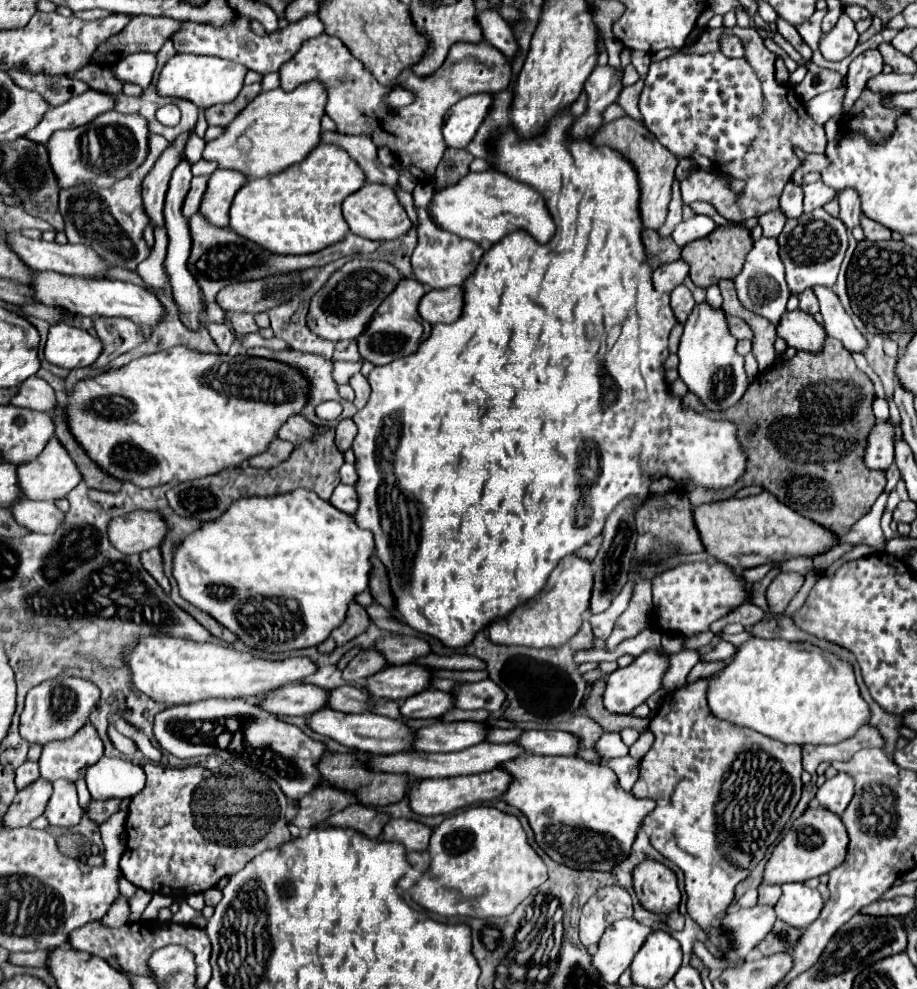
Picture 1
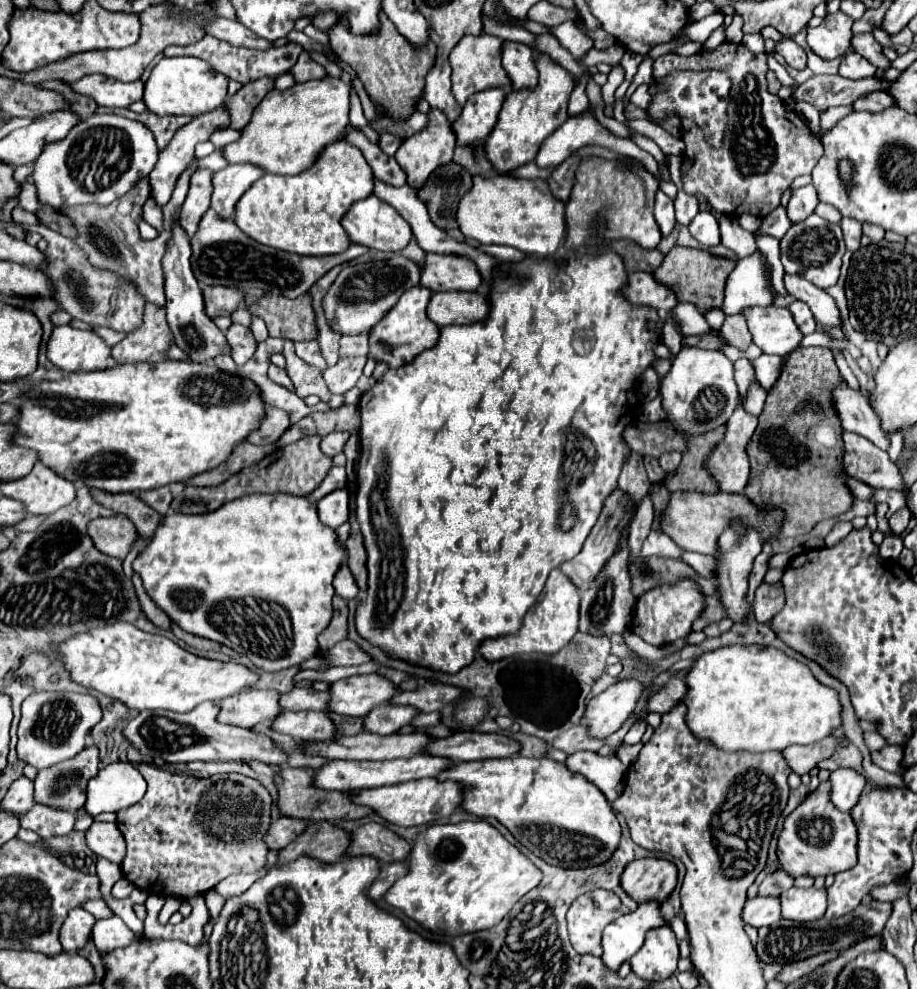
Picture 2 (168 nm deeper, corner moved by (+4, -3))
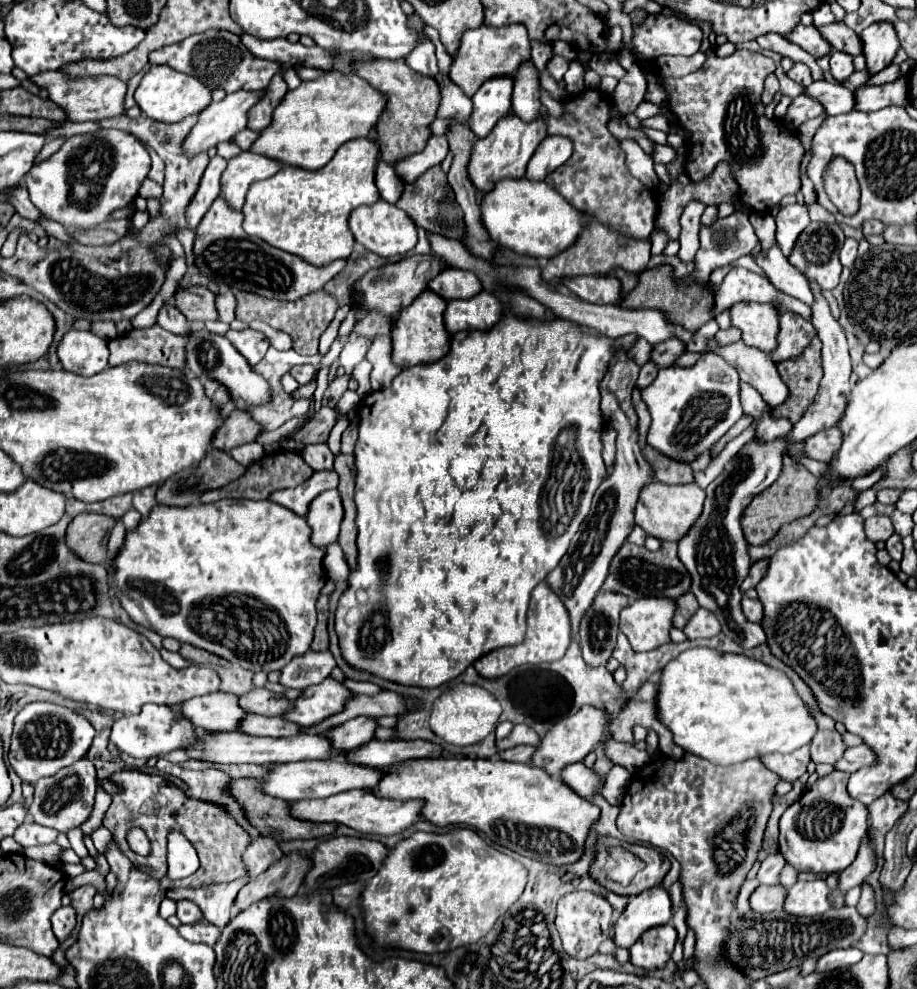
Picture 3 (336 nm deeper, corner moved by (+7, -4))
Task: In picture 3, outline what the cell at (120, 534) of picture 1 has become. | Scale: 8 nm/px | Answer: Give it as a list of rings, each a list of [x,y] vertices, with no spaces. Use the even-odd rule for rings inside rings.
[[[77,514],[67,526],[65,542],[81,560],[103,564],[107,560],[107,536],[115,520],[103,514]]]

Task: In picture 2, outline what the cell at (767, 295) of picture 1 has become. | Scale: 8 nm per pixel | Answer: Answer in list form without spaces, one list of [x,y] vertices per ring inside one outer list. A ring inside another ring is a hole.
[[[760,251],[738,261],[726,281],[726,299],[722,311],[742,313],[748,307],[768,307],[776,299],[770,283],[770,267]]]

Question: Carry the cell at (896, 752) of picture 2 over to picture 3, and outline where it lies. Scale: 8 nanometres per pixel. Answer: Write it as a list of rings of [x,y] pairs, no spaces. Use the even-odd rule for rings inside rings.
[[[859,744],[853,748],[847,748],[845,754],[841,756],[841,760],[837,760],[837,764],[833,766],[835,770],[843,770],[843,772],[857,772],[863,766],[869,766],[875,762],[875,754],[871,748],[867,748],[867,744]]]

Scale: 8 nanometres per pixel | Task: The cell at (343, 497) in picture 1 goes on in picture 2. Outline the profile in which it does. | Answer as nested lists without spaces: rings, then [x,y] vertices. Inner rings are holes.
[[[336,489],[328,493],[318,503],[318,515],[320,521],[332,529],[340,527],[346,519],[349,519],[349,494],[346,489]]]

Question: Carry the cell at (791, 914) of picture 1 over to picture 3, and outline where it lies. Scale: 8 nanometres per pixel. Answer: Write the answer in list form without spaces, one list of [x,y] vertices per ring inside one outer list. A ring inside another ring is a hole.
[[[817,878],[813,882],[797,882],[797,884],[793,884],[789,888],[789,896],[785,900],[785,912],[795,914],[795,916],[817,916],[817,914],[823,914],[829,908],[833,908],[829,896],[831,896],[831,890],[825,884],[825,880],[821,880],[821,878]]]

